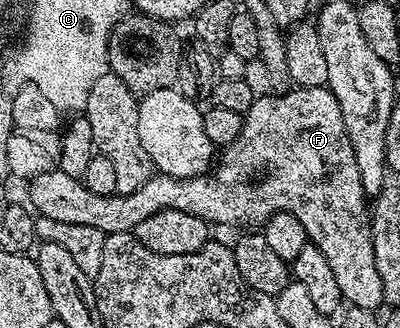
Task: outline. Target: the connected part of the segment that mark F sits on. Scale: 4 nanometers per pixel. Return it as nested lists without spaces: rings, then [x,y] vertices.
[[[306,86],[289,88],[286,93],[276,93],[275,95],[260,95],[253,100],[252,106],[249,107],[247,113],[244,114],[244,122],[242,123],[242,131],[238,135],[238,139],[234,139],[234,143],[223,146],[221,155],[215,162],[214,168],[205,173],[202,177],[166,177],[163,175],[154,175],[148,181],[144,181],[138,191],[133,193],[113,193],[112,195],[94,195],[94,191],[90,191],[84,185],[83,180],[78,177],[71,177],[60,170],[59,167],[40,173],[36,177],[31,178],[27,182],[28,197],[31,208],[37,214],[46,219],[58,219],[58,223],[82,223],[82,227],[98,227],[98,231],[102,231],[105,235],[110,233],[132,233],[138,227],[138,223],[142,223],[142,219],[146,219],[150,215],[154,215],[160,209],[178,209],[186,211],[192,215],[198,215],[203,221],[216,225],[248,225],[244,227],[256,227],[261,223],[269,221],[276,213],[292,213],[298,223],[302,223],[302,227],[306,227],[306,235],[309,242],[318,247],[318,251],[322,251],[322,255],[326,255],[326,263],[330,263],[330,268],[334,271],[334,279],[338,282],[338,291],[341,298],[349,306],[357,305],[363,309],[373,311],[379,310],[384,305],[384,296],[382,295],[382,278],[378,275],[378,267],[374,265],[374,243],[372,242],[372,218],[370,216],[370,205],[366,200],[366,194],[362,187],[362,179],[359,175],[358,160],[355,159],[354,147],[347,137],[346,124],[343,123],[343,112],[339,107],[338,99],[331,93],[330,89],[325,86]]]

